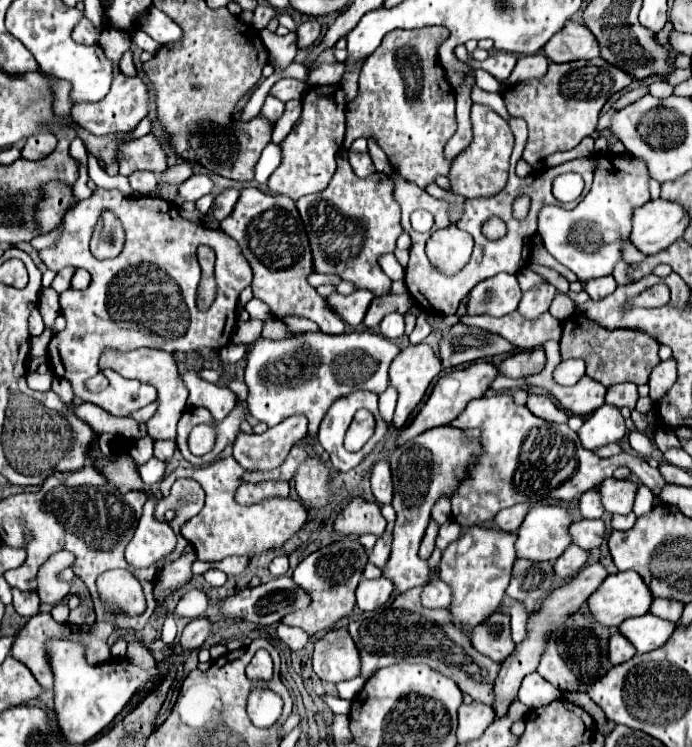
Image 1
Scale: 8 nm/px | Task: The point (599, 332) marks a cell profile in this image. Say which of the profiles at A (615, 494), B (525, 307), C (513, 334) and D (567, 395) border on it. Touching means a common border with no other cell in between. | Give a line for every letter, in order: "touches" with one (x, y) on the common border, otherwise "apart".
A: apart
B: apart
C: touches (561, 331)
D: touches (596, 380)

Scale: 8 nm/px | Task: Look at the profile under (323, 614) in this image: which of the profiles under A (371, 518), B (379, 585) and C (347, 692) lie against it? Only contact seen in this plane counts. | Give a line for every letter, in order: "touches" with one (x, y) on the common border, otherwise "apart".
A: touches (349, 536)
B: touches (355, 591)
C: apart

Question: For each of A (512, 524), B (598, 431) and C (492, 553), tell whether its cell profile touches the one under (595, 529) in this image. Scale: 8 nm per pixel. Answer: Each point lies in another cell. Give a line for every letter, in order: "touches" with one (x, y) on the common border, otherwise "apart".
A: apart
B: apart
C: apart

